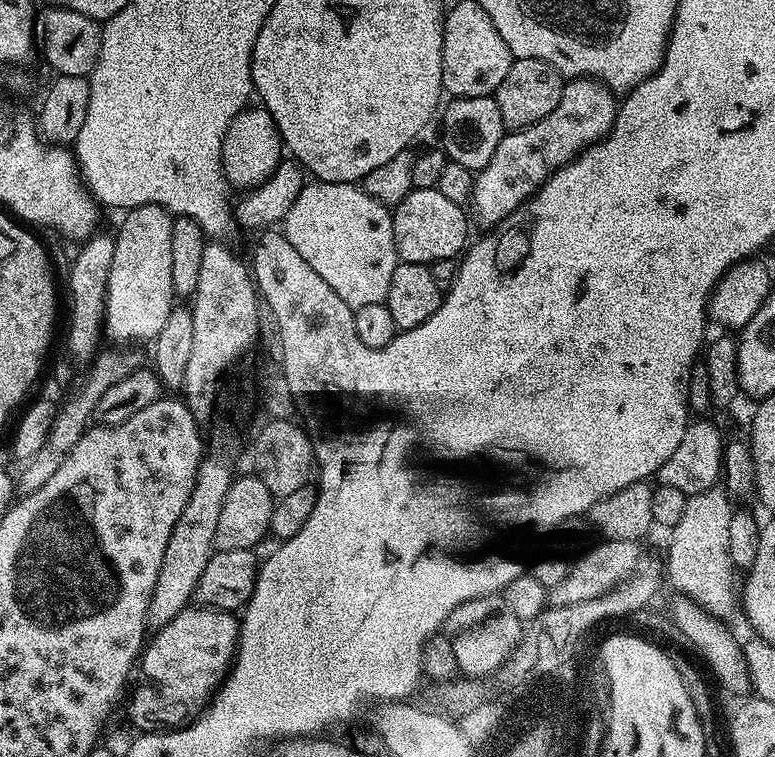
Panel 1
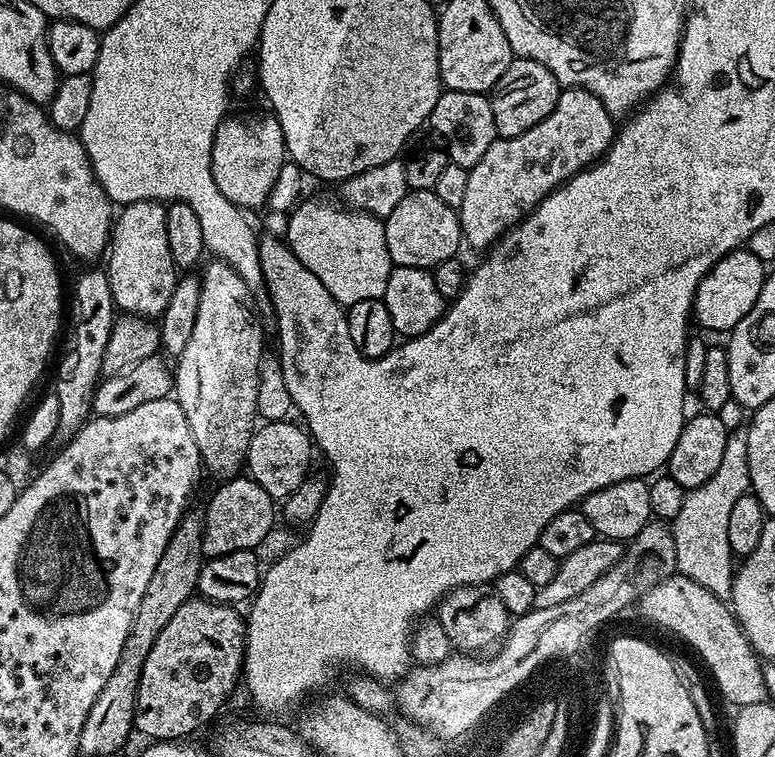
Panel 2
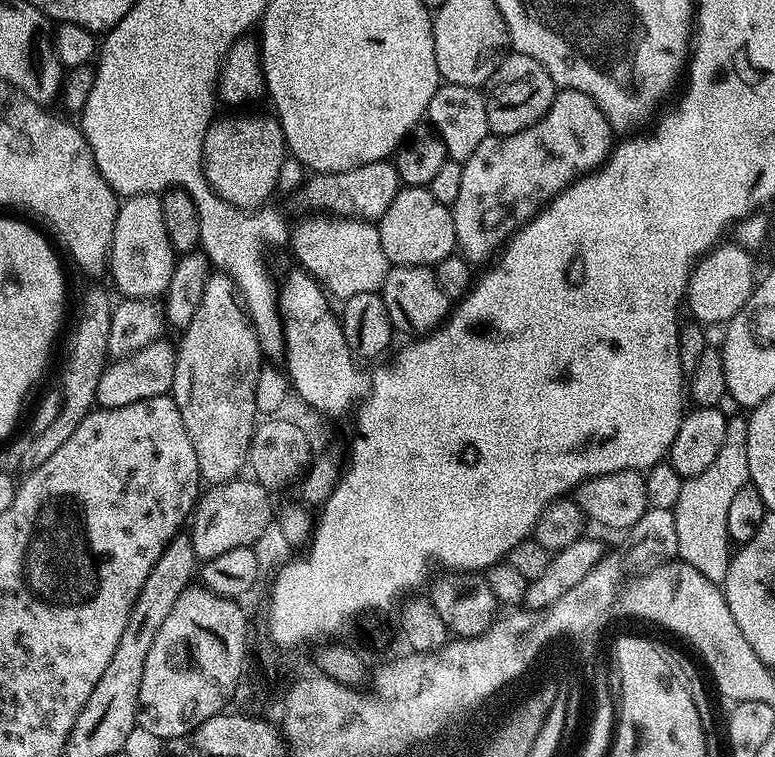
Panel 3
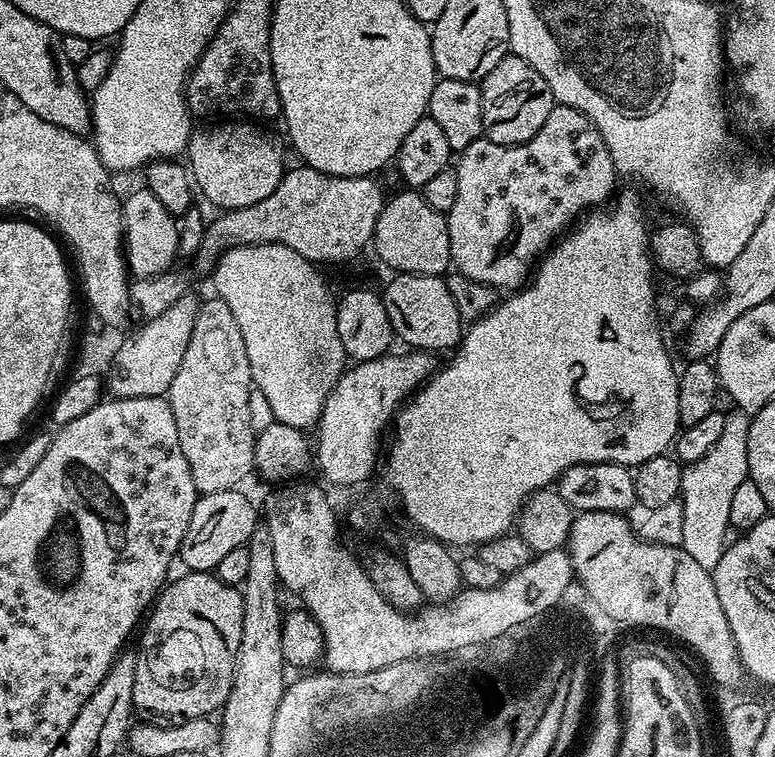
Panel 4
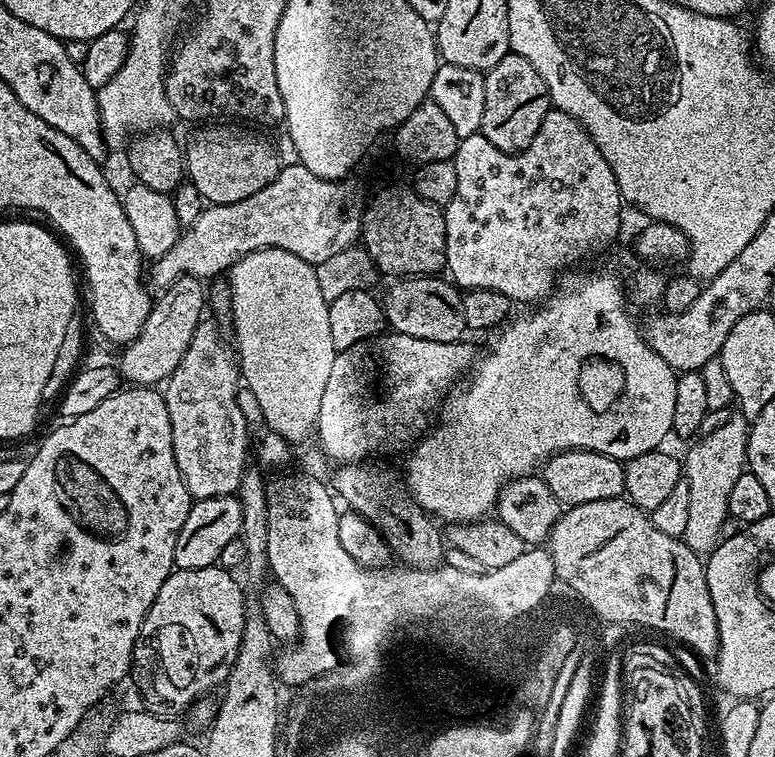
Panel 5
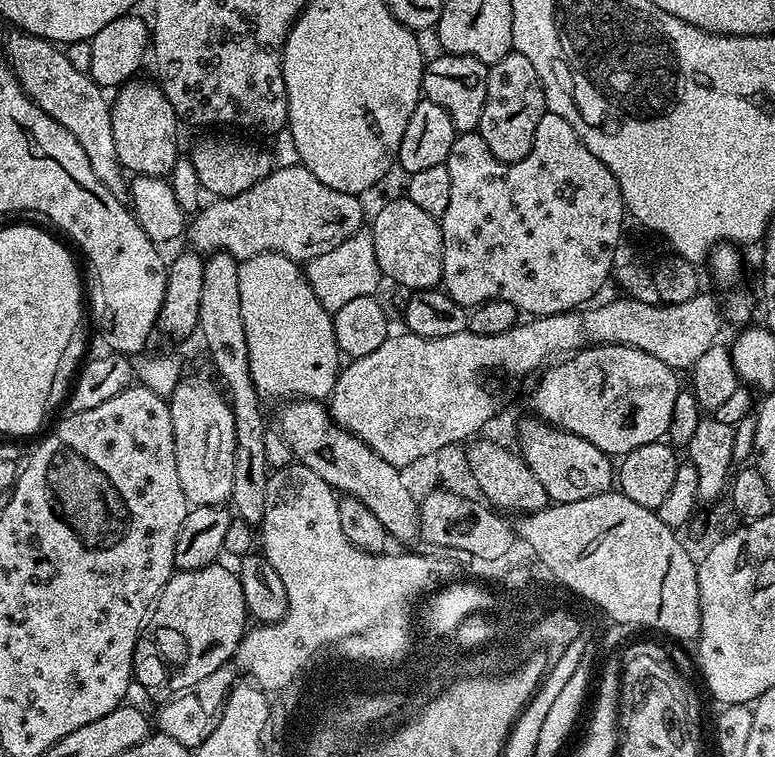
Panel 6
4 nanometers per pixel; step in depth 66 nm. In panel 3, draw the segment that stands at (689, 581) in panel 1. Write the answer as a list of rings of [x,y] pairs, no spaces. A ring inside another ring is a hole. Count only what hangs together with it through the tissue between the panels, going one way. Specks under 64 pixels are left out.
[[[743,415],[728,417],[726,438],[722,442],[714,462],[702,470],[702,474],[689,476],[683,481],[675,506],[678,526],[678,550],[676,556],[685,564],[694,566],[698,574],[722,582],[730,559],[730,541],[726,530],[728,508],[734,493],[749,484],[750,458],[746,458],[746,434],[748,421]]]

